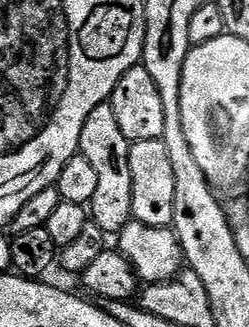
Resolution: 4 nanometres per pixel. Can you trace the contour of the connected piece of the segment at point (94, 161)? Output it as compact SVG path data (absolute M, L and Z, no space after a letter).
M110 103L96 106L80 130L78 151L96 170L96 198L88 205L88 216L93 224L107 234L116 234L132 218L132 166L128 166L131 140L124 138L120 122L116 122L116 110Z

